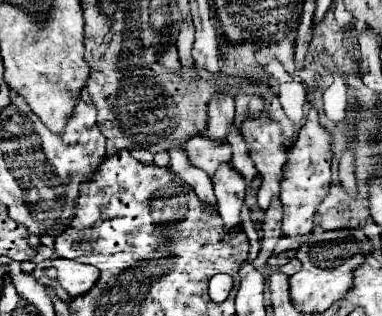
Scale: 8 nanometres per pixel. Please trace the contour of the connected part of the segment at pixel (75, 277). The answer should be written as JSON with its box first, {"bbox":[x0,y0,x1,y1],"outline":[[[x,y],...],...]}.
{"bbox":[50,259,100,297],"outline":[[[54,259],[50,261],[52,267],[58,269],[58,283],[68,291],[70,297],[84,295],[92,289],[96,279],[100,277],[100,271],[92,265],[82,265],[68,259]]]}

